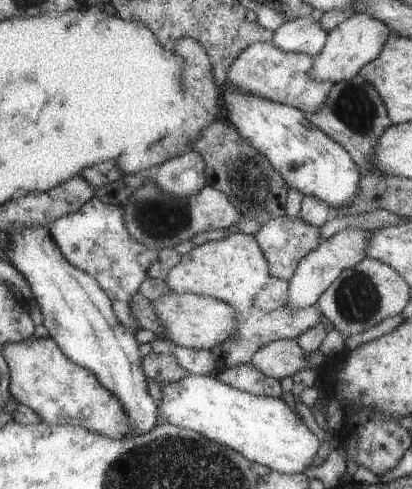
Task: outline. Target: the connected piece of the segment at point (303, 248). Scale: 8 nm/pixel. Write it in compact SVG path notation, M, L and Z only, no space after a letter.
M280 216L270 220L260 226L255 237L267 257L272 277L286 281L290 281L294 277L302 259L308 256L313 249L318 248L321 241L324 240L320 236L320 228L304 222L299 216L296 218Z

